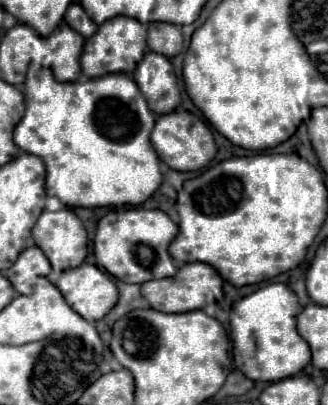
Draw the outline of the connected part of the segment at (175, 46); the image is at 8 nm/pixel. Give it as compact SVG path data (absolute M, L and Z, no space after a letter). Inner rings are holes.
M151 23L147 45L155 53L161 53L165 57L175 57L183 51L181 29L171 23Z

